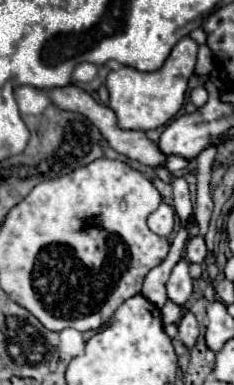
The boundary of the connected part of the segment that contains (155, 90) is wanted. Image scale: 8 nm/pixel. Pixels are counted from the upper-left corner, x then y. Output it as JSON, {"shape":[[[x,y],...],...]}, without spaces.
{"shape":[[[183,37],[167,57],[165,65],[157,71],[143,73],[133,67],[121,67],[107,75],[107,89],[109,89],[109,107],[117,113],[121,129],[139,129],[149,131],[167,125],[177,111],[181,109],[187,93],[189,77],[193,75],[195,59],[197,59],[199,45],[191,37]]]}

